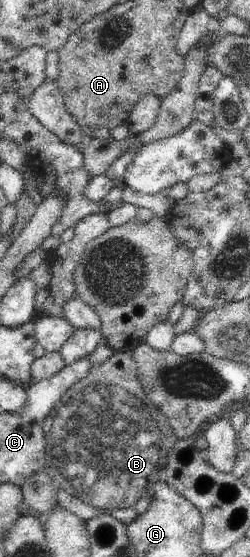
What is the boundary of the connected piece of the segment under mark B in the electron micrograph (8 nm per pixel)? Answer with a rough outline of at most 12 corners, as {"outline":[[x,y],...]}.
{"outline":[[132,351],[42,421],[45,471],[101,513],[154,496],[180,438]]}

